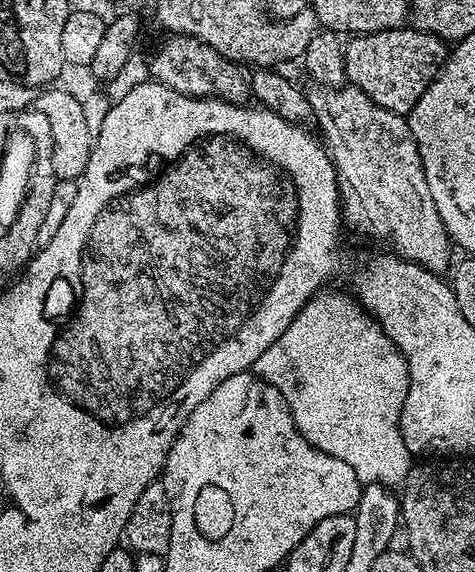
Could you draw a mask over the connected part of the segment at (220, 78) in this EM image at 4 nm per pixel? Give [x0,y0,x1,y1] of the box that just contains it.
[149,35,252,105]

